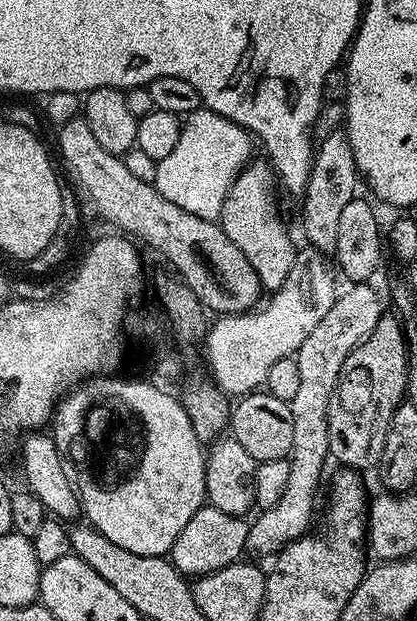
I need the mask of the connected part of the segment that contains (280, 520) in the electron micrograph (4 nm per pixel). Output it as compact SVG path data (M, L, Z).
M370 284L347 285L332 304L332 309L325 314L324 320L320 320L320 324L316 324L315 330L308 335L308 340L300 344L296 355L300 364L300 384L296 387L296 396L292 396L290 401L292 448L288 459L288 485L272 508L261 511L257 515L259 518L249 523L245 547L249 552L270 556L307 533L306 524L314 510L314 492L322 480L322 469L330 458L328 408L340 368L384 316L382 302L372 287Z

